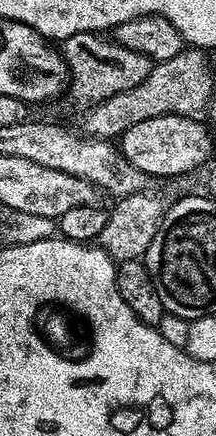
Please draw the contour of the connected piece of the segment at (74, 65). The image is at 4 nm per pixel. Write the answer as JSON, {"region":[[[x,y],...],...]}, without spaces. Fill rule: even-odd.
{"region":[[[93,31],[71,34],[62,40],[61,54],[67,63],[69,95],[79,103],[87,103],[83,105],[100,103],[141,85],[141,81],[149,77],[153,66],[151,60],[141,53],[133,53],[133,49],[125,49],[114,38]]]}

